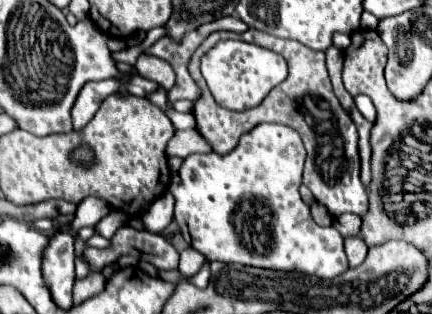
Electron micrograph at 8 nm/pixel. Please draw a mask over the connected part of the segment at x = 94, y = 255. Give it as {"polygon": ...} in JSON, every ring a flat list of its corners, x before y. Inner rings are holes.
{"polygon":[[123,226,111,238,109,248,85,248,85,258,93,266,95,272,101,272,103,266,117,262,121,256,133,256,153,264,159,270,177,270,179,254,171,246,171,242,159,234,151,234,147,230,139,232,131,226]]}

